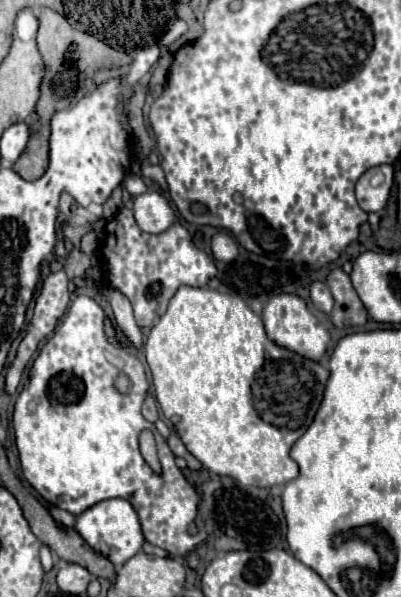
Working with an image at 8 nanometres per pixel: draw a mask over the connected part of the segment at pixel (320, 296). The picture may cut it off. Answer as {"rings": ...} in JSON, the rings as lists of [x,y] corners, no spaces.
{"rings":[[[320,281],[312,283],[312,287],[310,287],[310,297],[312,297],[314,305],[316,305],[320,311],[332,313],[332,309],[334,309],[334,297],[332,297],[332,293],[330,293],[330,289],[328,289],[326,283],[320,283]]]}

